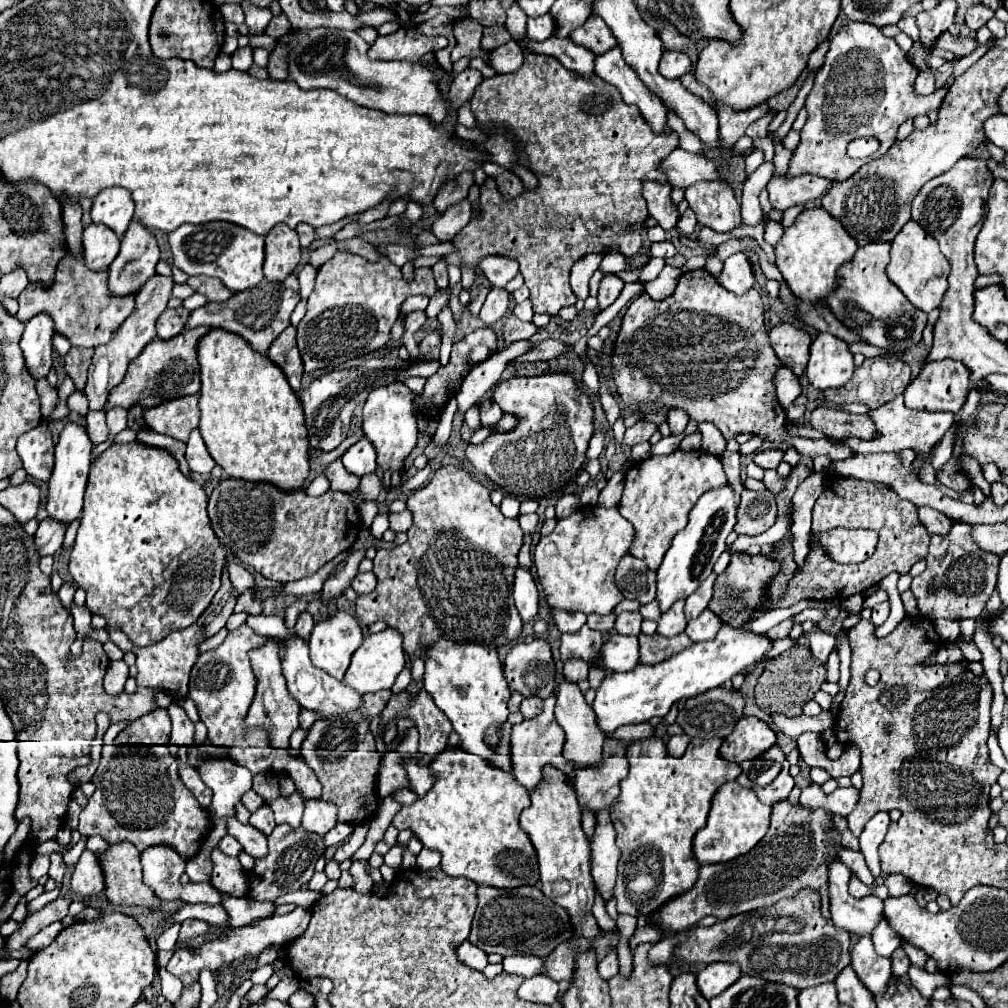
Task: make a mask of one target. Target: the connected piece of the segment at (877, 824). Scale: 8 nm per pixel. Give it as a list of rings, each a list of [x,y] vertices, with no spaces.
[[[880,811],[876,813],[864,827],[862,835],[860,835],[860,851],[866,857],[866,864],[870,869],[874,878],[880,876],[882,870],[880,867],[880,857],[878,854],[878,845],[882,843],[886,831],[890,825],[890,817],[888,813]]]

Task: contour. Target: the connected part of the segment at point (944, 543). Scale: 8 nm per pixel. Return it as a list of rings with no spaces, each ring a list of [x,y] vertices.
[[[966,525],[954,527],[950,535],[932,535],[930,551],[926,557],[926,571],[912,579],[910,591],[914,593],[918,607],[924,617],[928,619],[978,619],[984,611],[992,591],[996,589],[996,575],[998,575],[998,555],[982,551],[972,539],[970,529]]]

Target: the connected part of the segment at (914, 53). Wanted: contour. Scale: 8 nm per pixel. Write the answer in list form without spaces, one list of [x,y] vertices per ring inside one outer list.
[[[916,41],[916,43],[912,45],[910,53],[908,53],[908,61],[910,61],[918,71],[930,71],[930,67],[928,67],[928,63],[926,63],[928,53],[930,53],[930,49],[924,47],[924,43]]]

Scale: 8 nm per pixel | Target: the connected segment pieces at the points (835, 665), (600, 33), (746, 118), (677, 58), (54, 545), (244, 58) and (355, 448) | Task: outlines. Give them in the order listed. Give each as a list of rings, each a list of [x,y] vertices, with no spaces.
[[[835,647],[828,657],[826,681],[831,683],[837,683],[839,677],[840,677],[840,659]]]
[[[590,15],[584,25],[574,29],[570,33],[570,39],[582,47],[590,47],[590,51],[594,51],[596,55],[604,55],[618,45],[612,31],[596,15]]]
[[[762,103],[762,105],[752,107],[748,111],[732,111],[728,107],[718,107],[722,149],[730,151],[734,147],[734,143],[746,133],[746,127],[756,119],[756,115],[766,111],[766,107],[768,107],[768,103]]]
[[[670,51],[670,55],[662,55],[662,63],[660,63],[660,73],[668,79],[676,79],[680,75],[684,75],[688,69],[692,67],[690,57],[686,53],[680,51]]]
[[[42,519],[34,535],[34,547],[40,557],[54,555],[62,547],[62,539],[64,539],[62,527],[58,527],[54,519]]]
[[[250,46],[237,49],[232,55],[232,67],[239,71],[248,71],[253,64],[253,51]]]
[[[360,439],[342,455],[342,463],[350,473],[364,477],[376,471],[376,451],[368,439]]]

